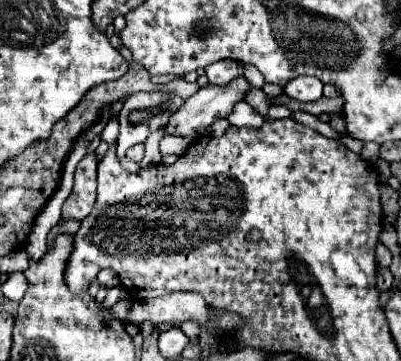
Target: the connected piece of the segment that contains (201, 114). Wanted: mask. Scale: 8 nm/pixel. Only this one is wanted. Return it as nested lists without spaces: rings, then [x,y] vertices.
[[[237,77],[225,87],[219,85],[201,87],[179,107],[179,111],[175,111],[175,115],[171,115],[167,123],[169,135],[185,137],[203,135],[215,119],[227,117],[233,111],[235,103],[245,101],[249,89],[251,83],[245,77]]]

